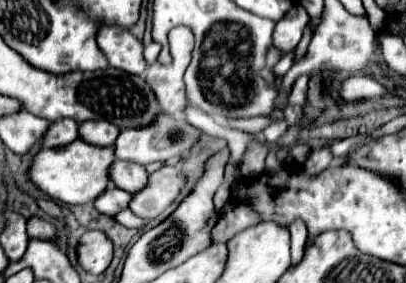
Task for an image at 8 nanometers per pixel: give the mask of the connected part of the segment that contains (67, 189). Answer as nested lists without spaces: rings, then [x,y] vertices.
[[[76,139],[64,147],[38,151],[32,159],[28,175],[34,187],[40,189],[48,199],[62,201],[68,205],[82,205],[82,203],[92,203],[106,187],[110,187],[106,173],[112,161],[114,161],[112,147],[94,147]]]

